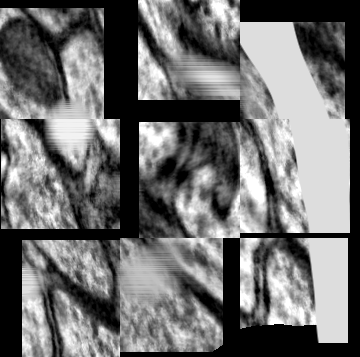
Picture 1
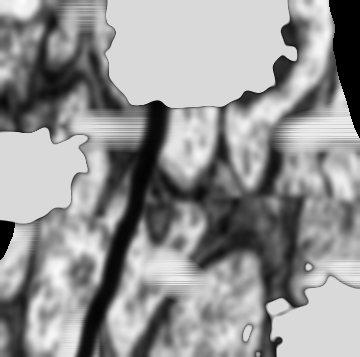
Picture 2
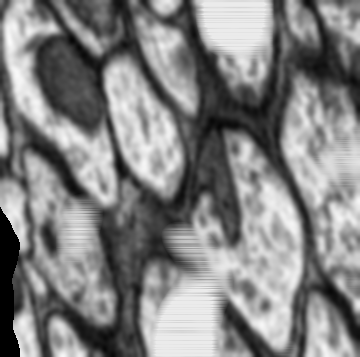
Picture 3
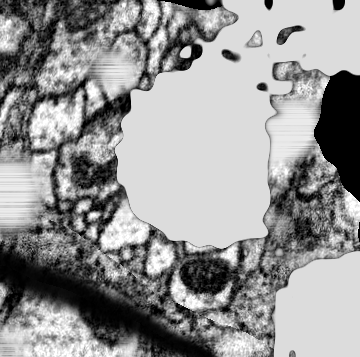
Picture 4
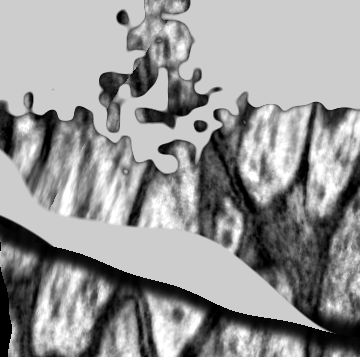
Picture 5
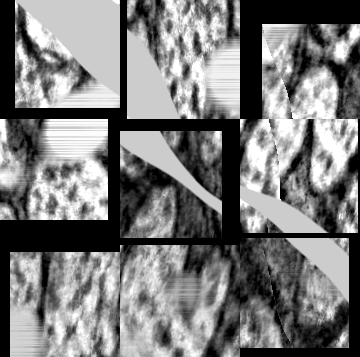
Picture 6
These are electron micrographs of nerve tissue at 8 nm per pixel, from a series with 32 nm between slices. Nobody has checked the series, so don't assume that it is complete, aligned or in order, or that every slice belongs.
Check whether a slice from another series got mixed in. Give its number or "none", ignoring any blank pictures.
4

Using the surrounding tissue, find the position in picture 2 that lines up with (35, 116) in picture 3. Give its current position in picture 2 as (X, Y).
(302, 90)

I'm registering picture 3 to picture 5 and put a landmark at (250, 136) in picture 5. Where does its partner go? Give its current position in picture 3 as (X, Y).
(167, 126)

